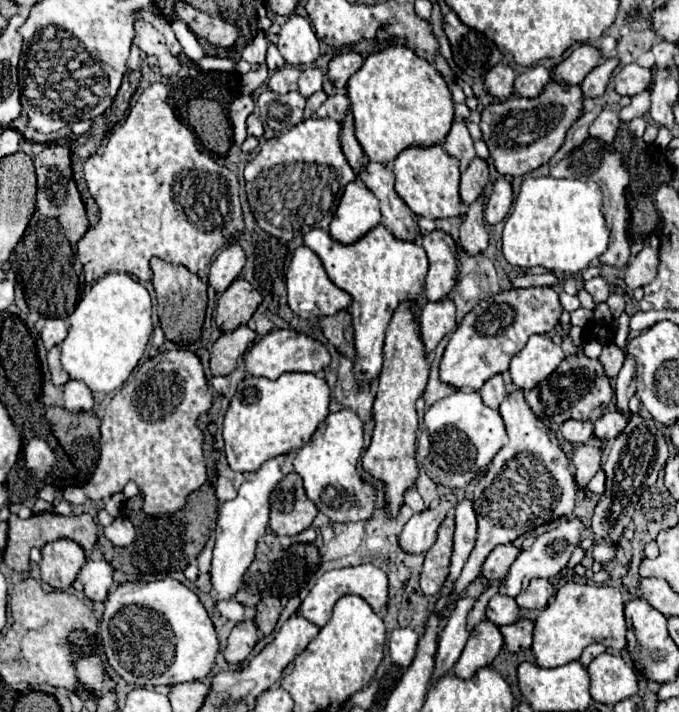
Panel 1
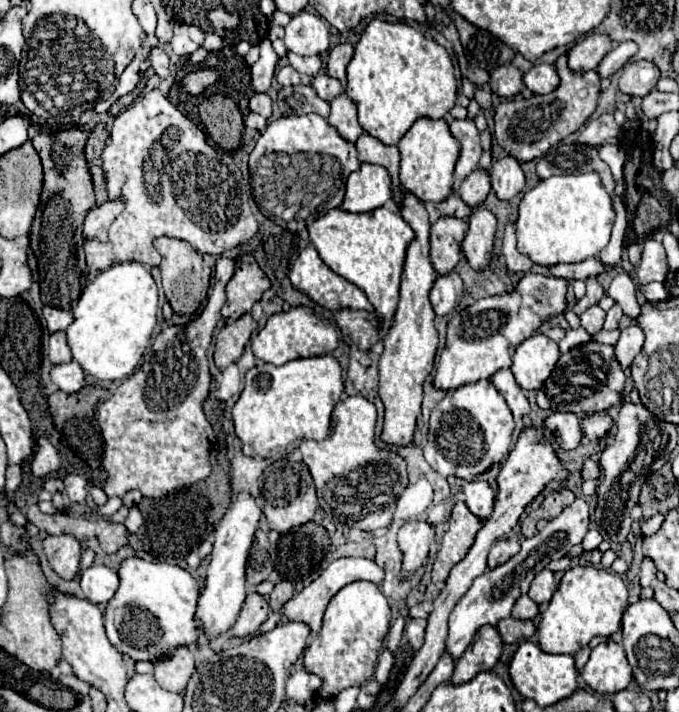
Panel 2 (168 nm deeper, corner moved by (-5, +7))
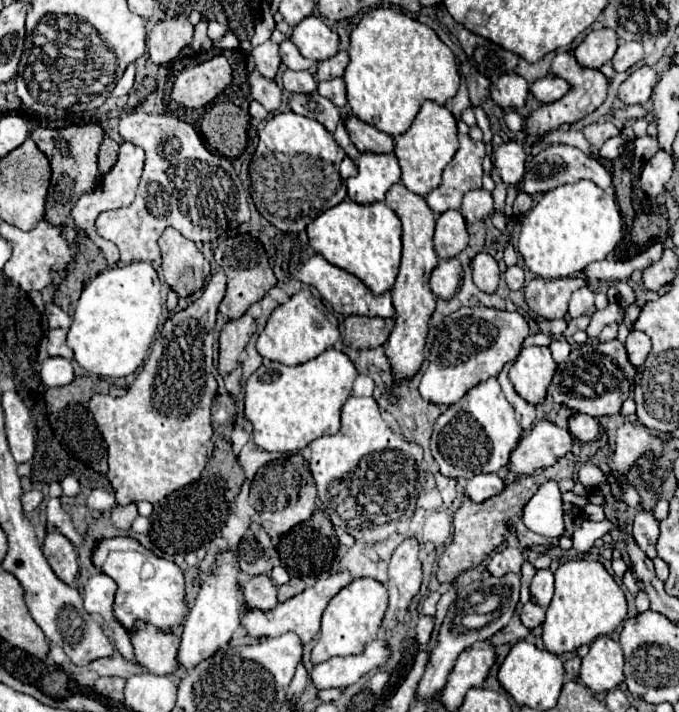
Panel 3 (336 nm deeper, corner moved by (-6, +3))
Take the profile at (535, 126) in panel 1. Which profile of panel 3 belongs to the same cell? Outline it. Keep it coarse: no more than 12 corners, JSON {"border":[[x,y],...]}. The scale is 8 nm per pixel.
{"border":[[557,51],[551,73],[569,83],[559,101],[525,117],[525,145],[593,113],[607,79]]}

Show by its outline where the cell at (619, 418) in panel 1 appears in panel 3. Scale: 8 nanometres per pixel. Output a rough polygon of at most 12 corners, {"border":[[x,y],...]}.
{"border":[[575,413],[569,431],[575,439],[589,443],[599,437],[599,421]]}

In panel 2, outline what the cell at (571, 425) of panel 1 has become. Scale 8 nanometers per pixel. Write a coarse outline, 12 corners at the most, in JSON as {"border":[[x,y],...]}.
{"border":[[552,413],[544,427],[556,433],[564,451],[578,447],[582,439],[580,417]]}

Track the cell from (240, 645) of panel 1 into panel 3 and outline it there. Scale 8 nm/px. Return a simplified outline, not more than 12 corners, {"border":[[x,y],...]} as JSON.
{"border":[[267,575],[243,585],[243,609],[271,611],[277,587]]}

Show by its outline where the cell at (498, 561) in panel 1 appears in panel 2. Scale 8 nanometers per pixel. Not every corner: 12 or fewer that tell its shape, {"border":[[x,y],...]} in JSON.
{"border":[[502,537],[488,553],[488,567],[506,563],[520,551],[518,537]]}

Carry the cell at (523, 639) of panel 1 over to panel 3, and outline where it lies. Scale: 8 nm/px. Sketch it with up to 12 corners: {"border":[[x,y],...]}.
{"border":[[515,613],[507,627],[491,637],[491,645],[515,645],[529,629]]}

